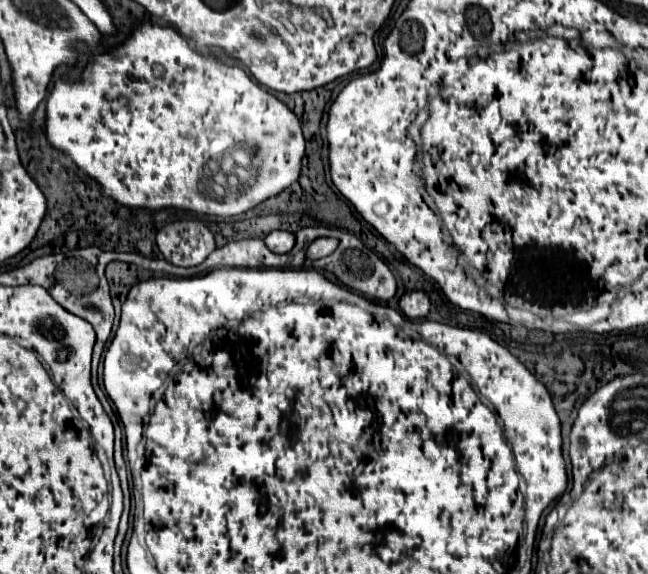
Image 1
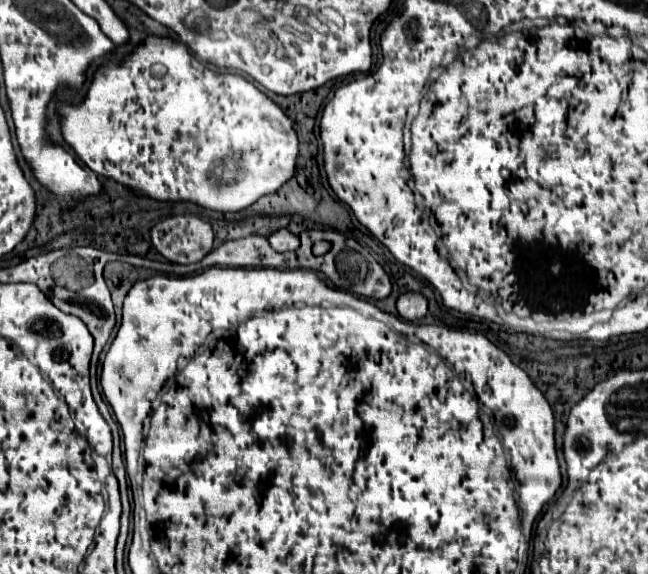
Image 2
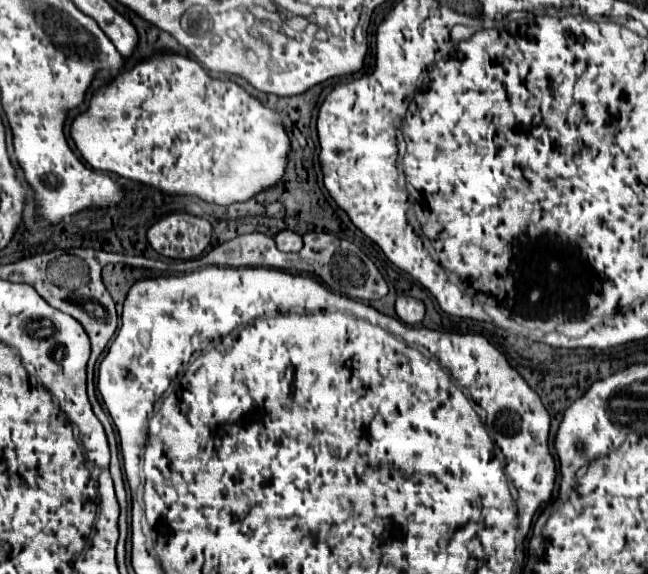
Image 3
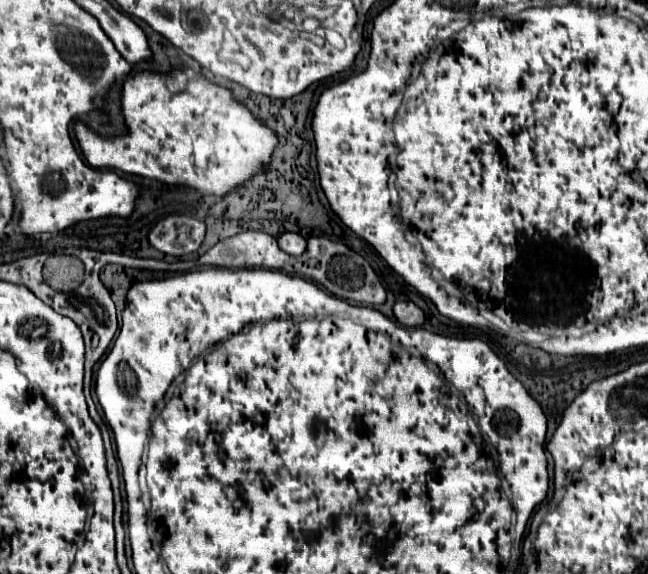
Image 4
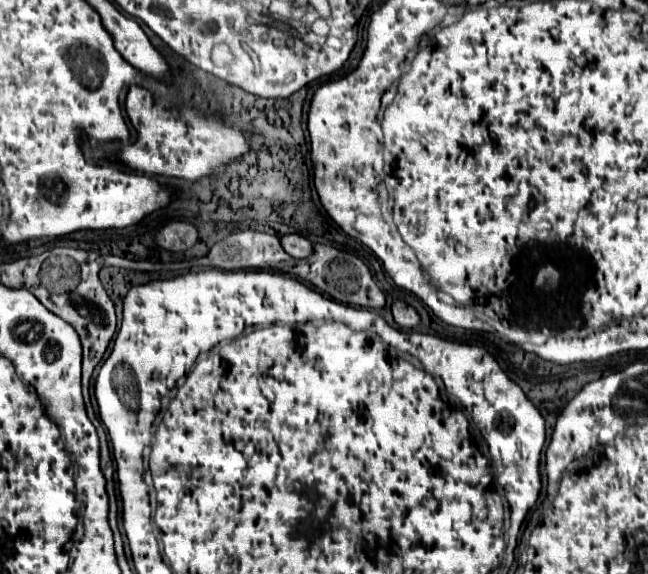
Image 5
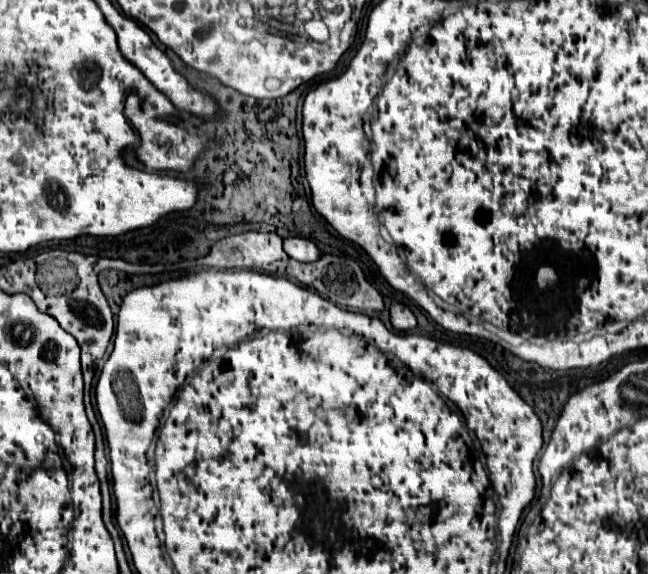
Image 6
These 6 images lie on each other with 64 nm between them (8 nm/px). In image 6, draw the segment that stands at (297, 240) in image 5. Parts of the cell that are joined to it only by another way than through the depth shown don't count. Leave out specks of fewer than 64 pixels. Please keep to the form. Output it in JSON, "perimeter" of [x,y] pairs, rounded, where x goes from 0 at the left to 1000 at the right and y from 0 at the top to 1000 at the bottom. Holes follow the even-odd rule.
{"perimeter":[[[460,411],[441,415],[438,418],[438,436],[444,439],[448,449],[454,449],[460,456],[488,456],[494,449],[491,429],[475,415],[460,415]]]}

